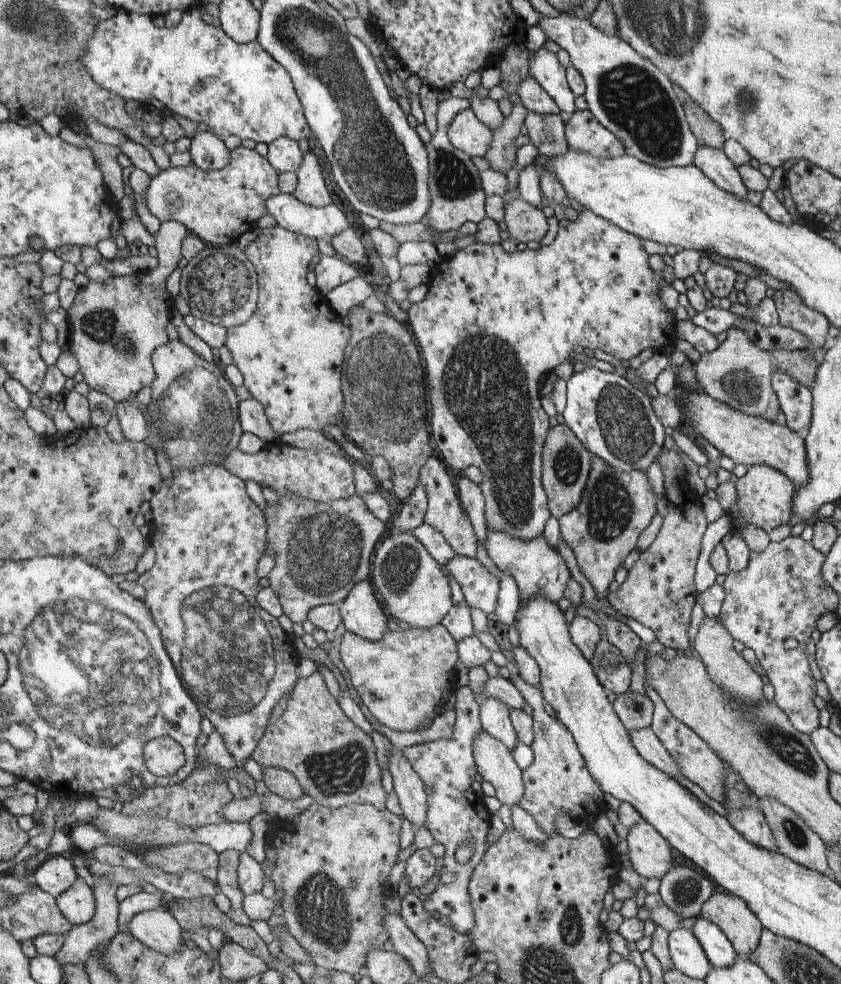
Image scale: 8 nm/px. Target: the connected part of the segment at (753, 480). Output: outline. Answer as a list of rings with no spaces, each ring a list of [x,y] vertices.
[[[753,465],[735,484],[738,504],[737,527],[752,524],[767,533],[778,526],[788,524],[792,515],[795,486],[781,471],[767,465]]]

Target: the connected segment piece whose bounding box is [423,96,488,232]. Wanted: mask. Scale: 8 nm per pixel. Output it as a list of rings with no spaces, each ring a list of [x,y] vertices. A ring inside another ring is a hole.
[[[450,96],[439,102],[437,110],[437,130],[432,135],[429,146],[430,154],[430,200],[431,208],[428,210],[423,222],[437,231],[448,232],[460,229],[466,222],[478,223],[487,217],[485,200],[487,194],[481,182],[480,167],[472,163],[470,156],[457,149],[450,143],[449,127],[452,120],[464,110],[470,108],[467,98]]]

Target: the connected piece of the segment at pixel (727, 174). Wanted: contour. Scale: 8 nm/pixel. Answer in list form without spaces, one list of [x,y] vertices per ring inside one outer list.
[[[701,146],[697,150],[697,158],[693,162],[708,178],[719,187],[746,200],[747,187],[741,178],[740,169],[726,157],[722,149]]]

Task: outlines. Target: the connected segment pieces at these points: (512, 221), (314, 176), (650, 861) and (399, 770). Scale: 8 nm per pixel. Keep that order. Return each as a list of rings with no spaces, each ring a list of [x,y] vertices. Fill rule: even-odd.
[[[521,196],[507,199],[504,208],[509,236],[518,243],[541,242],[546,237],[549,224],[546,224],[546,216],[540,208]]]
[[[306,152],[305,161],[297,171],[297,184],[293,196],[299,202],[312,207],[324,208],[332,204],[318,160],[312,152]]]
[[[643,819],[628,832],[628,857],[633,870],[645,880],[662,880],[672,870],[672,848],[654,826]]]
[[[401,750],[390,754],[389,771],[394,779],[394,793],[400,801],[400,807],[415,831],[424,827],[427,820],[427,800],[424,784],[418,774],[412,770]]]

